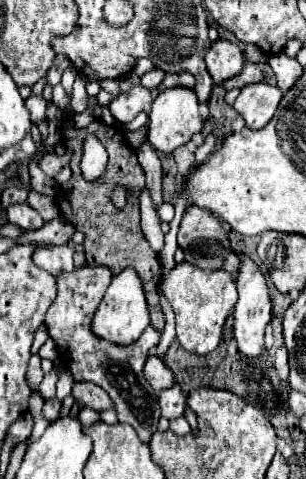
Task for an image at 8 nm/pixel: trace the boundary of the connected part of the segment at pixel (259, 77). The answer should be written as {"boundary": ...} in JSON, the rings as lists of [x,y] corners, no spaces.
{"boundary":[[[247,63],[247,65],[243,67],[243,71],[241,71],[239,75],[235,75],[235,77],[227,79],[227,81],[223,83],[223,87],[225,87],[227,91],[231,91],[233,87],[243,89],[245,85],[249,85],[249,83],[257,83],[257,81],[263,81],[263,73],[257,69],[257,65]]]}

